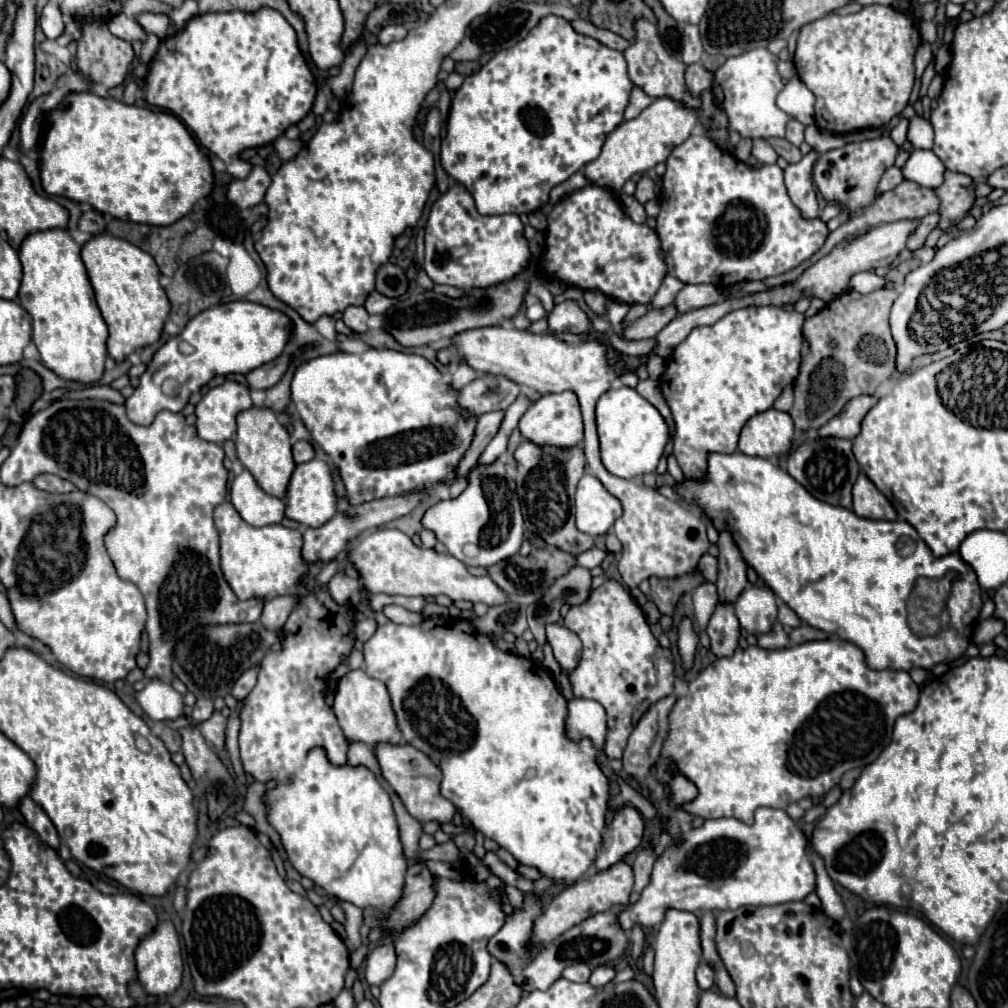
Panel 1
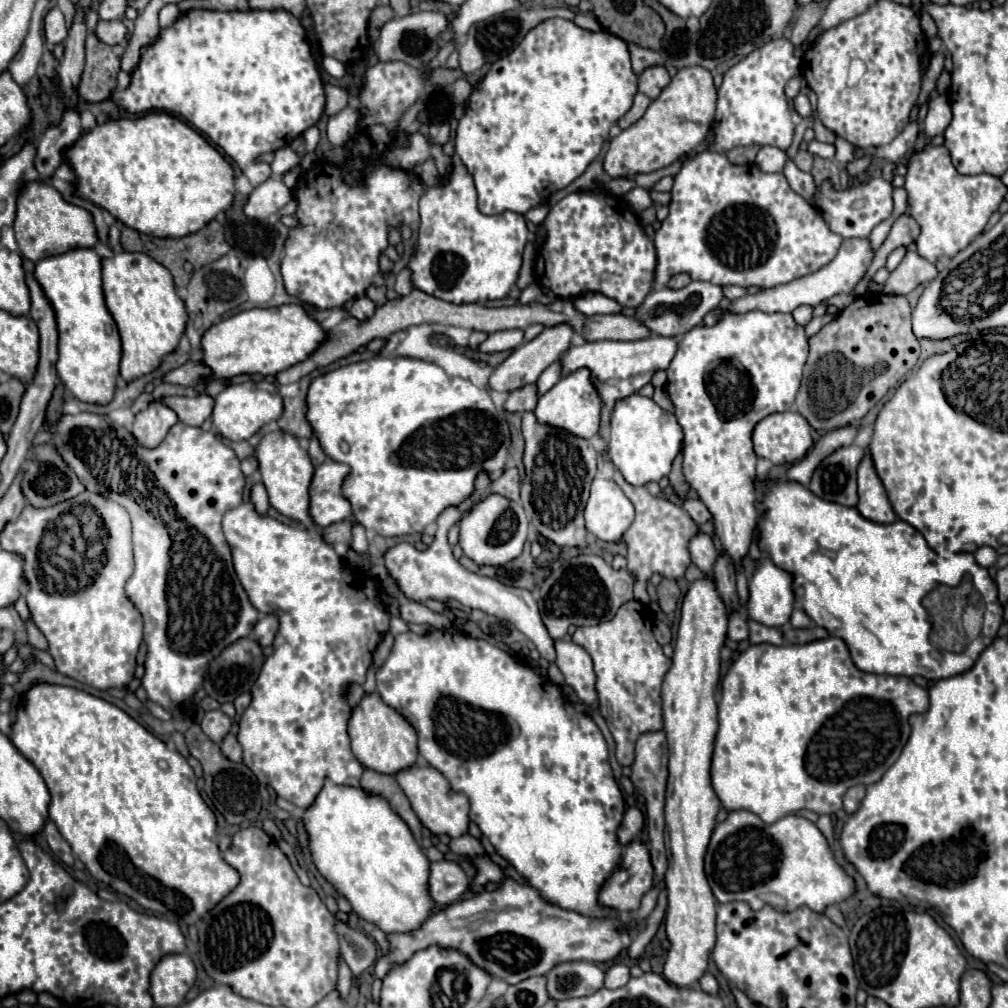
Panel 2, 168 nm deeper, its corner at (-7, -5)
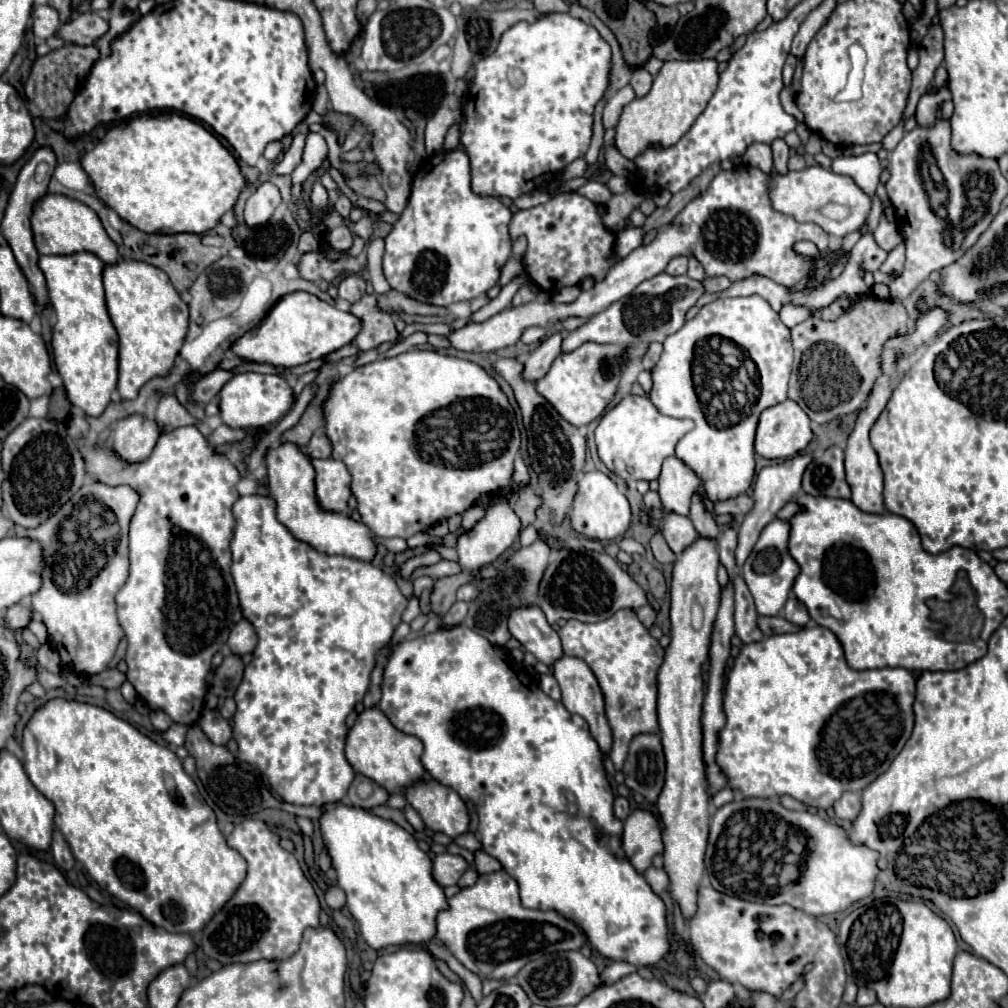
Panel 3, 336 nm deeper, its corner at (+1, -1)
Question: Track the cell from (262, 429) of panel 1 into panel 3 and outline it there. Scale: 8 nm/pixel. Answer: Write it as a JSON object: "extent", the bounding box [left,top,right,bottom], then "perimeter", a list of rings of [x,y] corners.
{"extent":[264,443,376,561],"perimeter":[[[282,443],[278,449],[268,449],[264,459],[268,469],[268,489],[270,497],[276,501],[278,521],[284,523],[296,539],[306,541],[314,549],[328,555],[346,555],[360,561],[372,561],[376,545],[370,529],[344,513],[328,513],[320,509],[314,493],[314,467],[306,453],[302,453],[294,443]]]}

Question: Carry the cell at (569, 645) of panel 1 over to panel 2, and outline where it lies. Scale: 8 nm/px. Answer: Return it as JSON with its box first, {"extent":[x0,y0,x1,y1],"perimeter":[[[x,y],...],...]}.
{"extent":[556,641,598,711],"perimeter":[[[556,641],[556,665],[562,671],[564,681],[586,705],[586,711],[598,711],[598,697],[594,687],[596,675],[586,649],[572,641]]]}

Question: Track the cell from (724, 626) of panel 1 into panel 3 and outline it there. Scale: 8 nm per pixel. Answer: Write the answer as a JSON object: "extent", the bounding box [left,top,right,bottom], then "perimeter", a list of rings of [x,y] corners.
{"extent":[690,493,720,539],"perimeter":[[[694,493],[692,497],[692,507],[690,507],[690,519],[698,531],[698,535],[702,537],[716,537],[718,539],[718,533],[720,533],[720,527],[716,525],[714,517],[710,515],[710,511],[704,507],[702,503],[702,497],[698,493]]]}

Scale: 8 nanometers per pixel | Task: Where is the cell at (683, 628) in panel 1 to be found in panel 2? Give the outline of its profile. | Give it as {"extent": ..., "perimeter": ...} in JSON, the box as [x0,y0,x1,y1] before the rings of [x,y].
{"extent":[662,575,728,985],"perimeter":[[[712,575],[690,583],[672,657],[672,667],[662,683],[662,715],[670,751],[670,777],[666,789],[666,851],[668,851],[668,913],[666,933],[670,949],[664,977],[678,985],[694,985],[706,971],[712,945],[716,943],[716,899],[704,873],[704,855],[720,811],[720,799],[712,789],[710,765],[718,729],[714,691],[720,679],[720,649],[726,641],[728,613]]]}

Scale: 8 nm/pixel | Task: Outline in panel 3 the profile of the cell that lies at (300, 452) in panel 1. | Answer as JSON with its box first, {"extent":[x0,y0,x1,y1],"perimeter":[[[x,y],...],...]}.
{"extent":[306,433,332,459],"perimeter":[[[324,433],[312,435],[310,443],[306,445],[306,453],[308,453],[308,457],[312,457],[312,459],[314,459],[314,457],[330,457],[332,447],[330,447],[328,437],[326,437]]]}

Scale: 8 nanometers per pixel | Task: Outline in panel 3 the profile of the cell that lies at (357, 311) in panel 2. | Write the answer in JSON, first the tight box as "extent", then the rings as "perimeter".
{"extent":[338,273,366,303],"perimeter":[[[352,273],[350,277],[346,277],[340,287],[338,287],[338,295],[340,299],[346,299],[350,303],[358,303],[362,299],[362,295],[366,293],[366,283],[360,277],[360,273]]]}

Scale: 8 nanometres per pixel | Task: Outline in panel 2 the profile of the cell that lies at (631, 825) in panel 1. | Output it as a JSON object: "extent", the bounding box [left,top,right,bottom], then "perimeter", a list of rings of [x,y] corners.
{"extent":[618,807,644,845],"perimeter":[[[630,807],[626,813],[624,813],[624,819],[618,827],[618,839],[622,845],[630,843],[632,839],[638,837],[638,833],[642,831],[642,825],[644,825],[644,817],[640,813],[640,809],[636,807]]]}

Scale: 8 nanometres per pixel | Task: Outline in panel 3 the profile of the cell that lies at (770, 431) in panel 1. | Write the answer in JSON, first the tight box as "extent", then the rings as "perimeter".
{"extent":[754,399,812,459],"perimeter":[[[790,399],[762,411],[754,447],[766,459],[790,459],[812,439],[808,415]]]}

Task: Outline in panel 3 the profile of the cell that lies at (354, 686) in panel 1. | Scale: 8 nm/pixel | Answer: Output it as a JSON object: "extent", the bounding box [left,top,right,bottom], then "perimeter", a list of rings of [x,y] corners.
{"extent":[346,707,424,793],"perimeter":[[[378,707],[364,709],[346,735],[346,759],[354,767],[354,771],[374,779],[390,793],[394,789],[406,789],[408,785],[422,779],[424,767],[420,763],[420,755],[422,741],[418,737],[400,733]]]}

